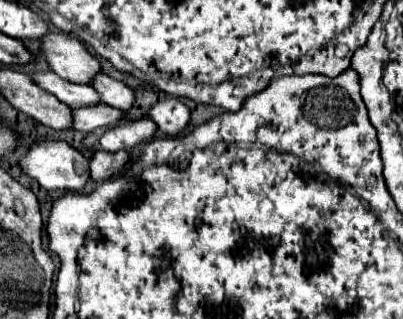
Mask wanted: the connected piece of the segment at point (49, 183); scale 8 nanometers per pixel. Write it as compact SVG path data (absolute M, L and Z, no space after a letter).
M45 141L31 147L31 151L19 161L27 175L39 181L45 189L63 189L63 191L83 191L89 183L89 157L85 157L81 151L73 149L65 141Z

